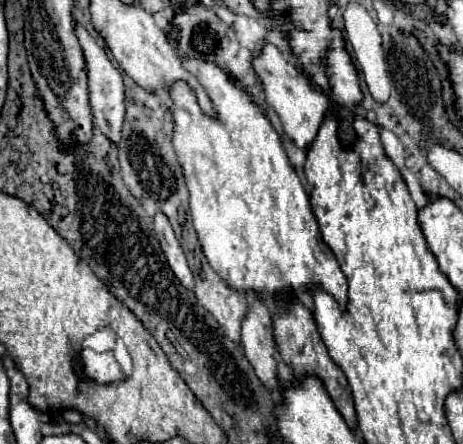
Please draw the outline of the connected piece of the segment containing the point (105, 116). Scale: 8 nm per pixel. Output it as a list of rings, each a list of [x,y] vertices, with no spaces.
[[[75,22],[75,32],[79,38],[79,44],[83,48],[85,64],[87,64],[87,78],[89,78],[89,100],[91,100],[91,110],[93,110],[93,122],[95,126],[113,142],[121,138],[121,128],[123,128],[123,116],[125,116],[125,86],[119,70],[111,64],[107,58],[105,50],[97,46],[95,38],[79,24]]]

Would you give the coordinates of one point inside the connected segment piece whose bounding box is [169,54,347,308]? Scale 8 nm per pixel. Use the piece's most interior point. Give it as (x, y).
(252, 215)

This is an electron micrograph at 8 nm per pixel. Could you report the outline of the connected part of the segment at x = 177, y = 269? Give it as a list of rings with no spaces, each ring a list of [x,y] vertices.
[[[157,212],[155,218],[153,218],[153,222],[155,222],[157,240],[159,240],[165,256],[167,256],[167,262],[169,262],[171,270],[175,272],[175,276],[179,278],[179,282],[185,288],[193,288],[195,286],[193,274],[191,274],[189,266],[187,266],[187,260],[185,260],[185,254],[183,254],[183,250],[179,246],[179,240],[175,238],[171,224],[167,222],[167,216],[163,212]]]

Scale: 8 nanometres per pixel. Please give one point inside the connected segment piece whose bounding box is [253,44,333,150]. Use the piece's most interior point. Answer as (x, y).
(301, 109)

